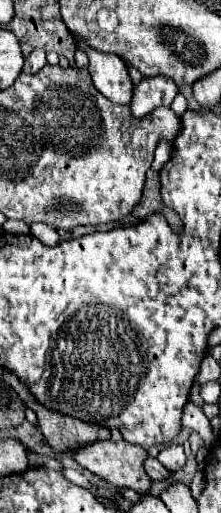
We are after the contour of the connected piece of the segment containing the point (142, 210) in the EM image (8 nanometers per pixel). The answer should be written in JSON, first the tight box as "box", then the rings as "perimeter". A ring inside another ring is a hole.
{"box":[133,169,163,219],"perimeter":[[[149,169],[147,171],[147,183],[145,183],[145,191],[143,191],[143,199],[141,203],[133,209],[133,215],[139,219],[147,219],[149,213],[157,213],[163,211],[163,201],[161,201],[161,187],[159,187],[159,173]]]}

